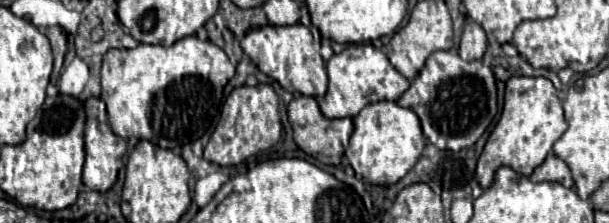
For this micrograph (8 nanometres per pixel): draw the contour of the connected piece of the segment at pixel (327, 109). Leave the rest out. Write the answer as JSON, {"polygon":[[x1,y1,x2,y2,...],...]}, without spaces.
{"polygon":[[370,43,348,45,342,53,332,55,326,61,328,71,328,91,320,103,320,111,328,119,356,117,362,107,378,101,396,101,410,85,388,61,388,57]]}

